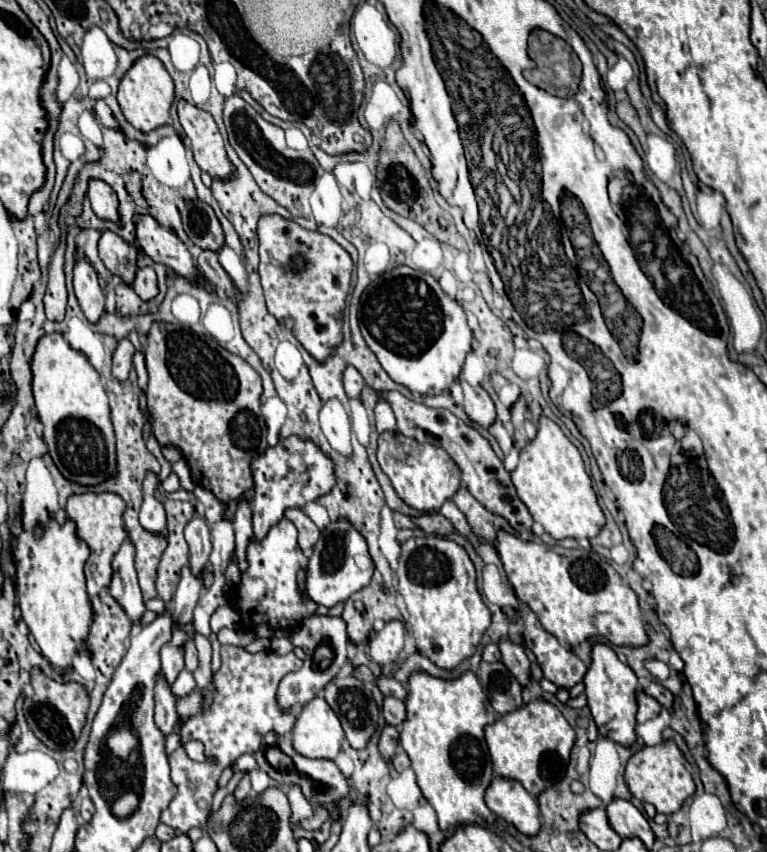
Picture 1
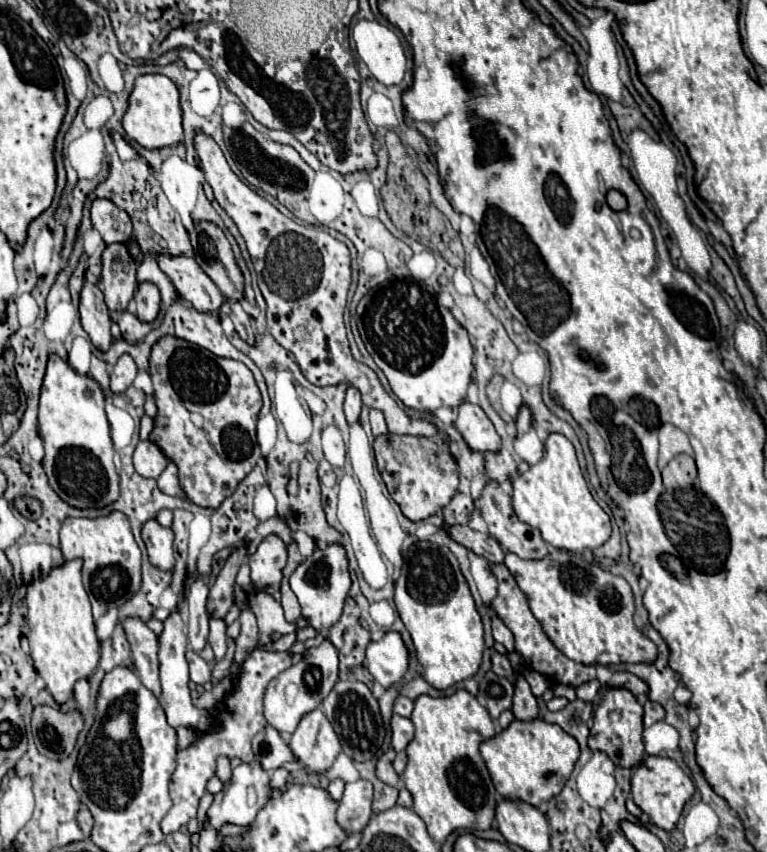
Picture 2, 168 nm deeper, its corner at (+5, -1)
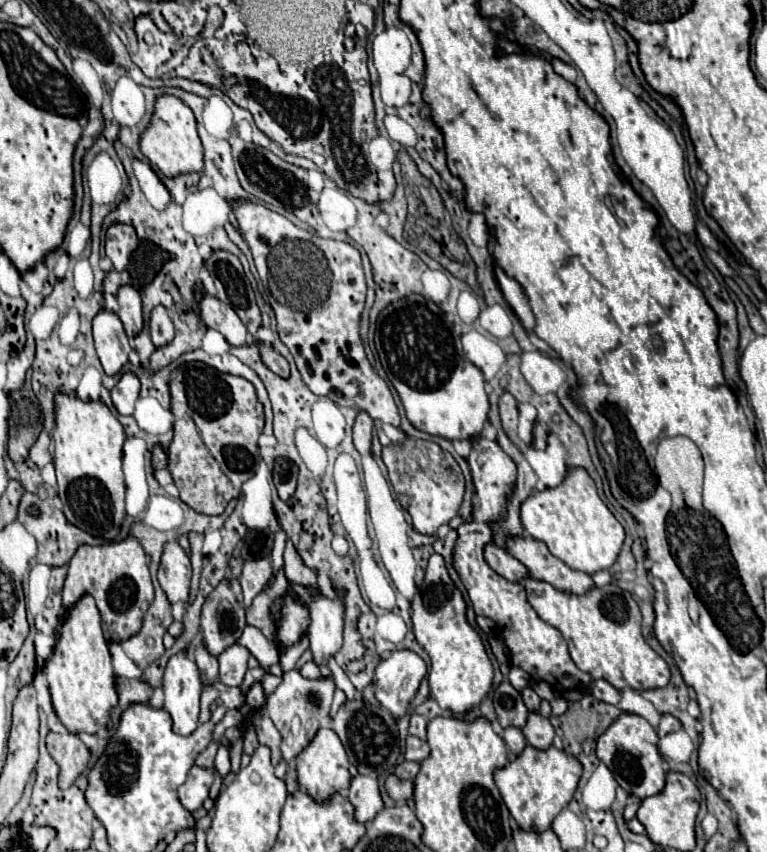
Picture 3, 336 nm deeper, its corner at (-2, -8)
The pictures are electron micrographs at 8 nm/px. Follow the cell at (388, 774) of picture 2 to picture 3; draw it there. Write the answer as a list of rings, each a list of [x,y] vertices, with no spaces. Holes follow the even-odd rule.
[[[390,774],[386,778],[386,792],[396,802],[406,802],[414,794],[414,782],[412,780],[400,780],[396,774]]]

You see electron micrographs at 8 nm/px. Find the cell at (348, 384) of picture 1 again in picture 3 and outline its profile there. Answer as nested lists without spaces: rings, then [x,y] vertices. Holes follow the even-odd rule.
[[[360,410],[354,422],[354,446],[360,454],[370,452],[370,438],[372,438],[372,428],[374,428],[374,420]]]

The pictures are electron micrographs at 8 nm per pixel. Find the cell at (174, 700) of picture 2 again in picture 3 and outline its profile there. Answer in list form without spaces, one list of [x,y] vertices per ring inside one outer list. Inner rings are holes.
[[[178,652],[168,660],[168,666],[164,670],[164,708],[170,712],[174,726],[172,730],[180,736],[190,736],[198,726],[198,714],[200,714],[200,670],[196,668],[196,662],[188,658],[186,652]]]

